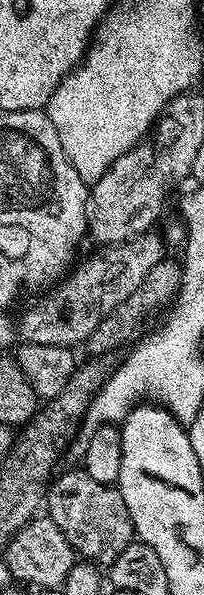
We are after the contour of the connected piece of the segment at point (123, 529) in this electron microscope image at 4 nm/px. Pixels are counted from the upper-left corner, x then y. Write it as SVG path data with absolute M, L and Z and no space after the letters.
M85 469L70 470L49 483L44 494L44 510L51 520L60 528L60 532L66 534L68 544L74 547L75 551L83 559L89 560L99 567L108 568L128 548L128 544L135 541L134 525L132 516L128 516L128 504L124 504L124 496L114 486L101 486L92 476L86 474Z

